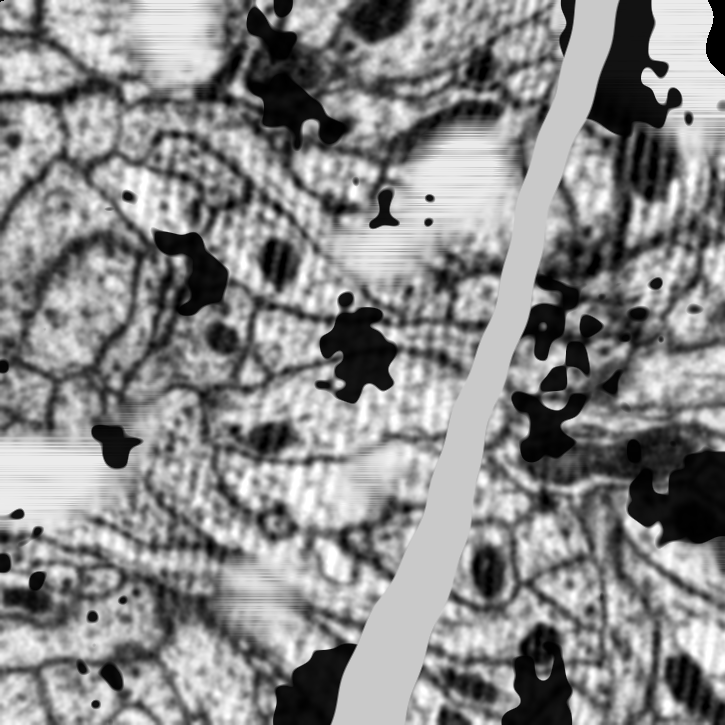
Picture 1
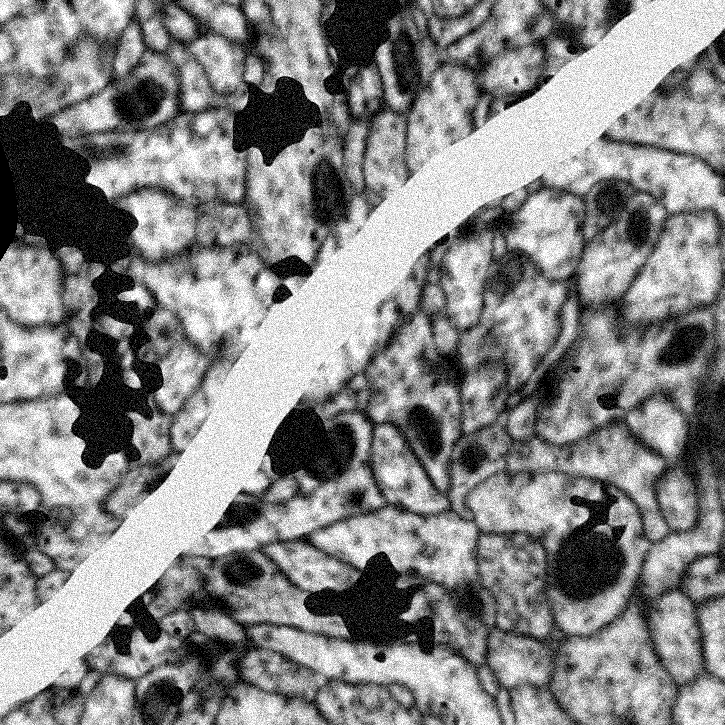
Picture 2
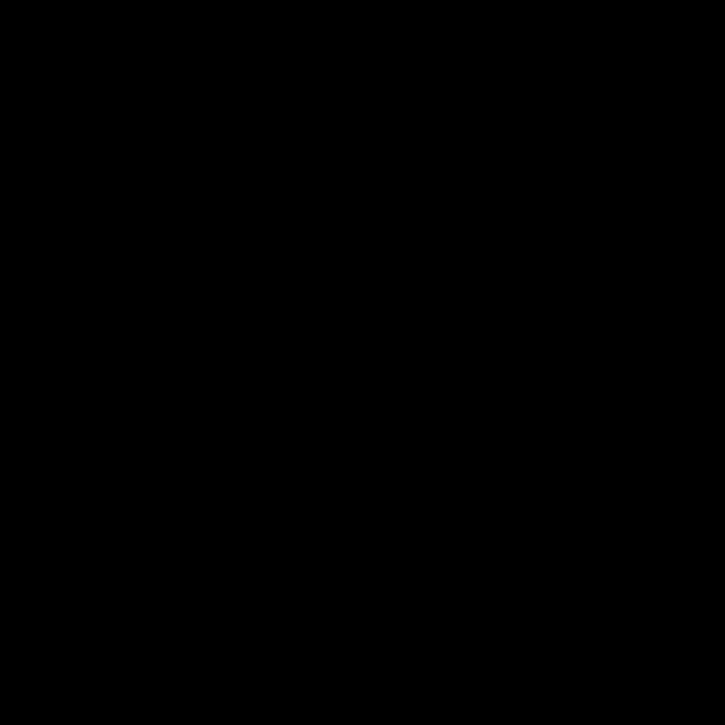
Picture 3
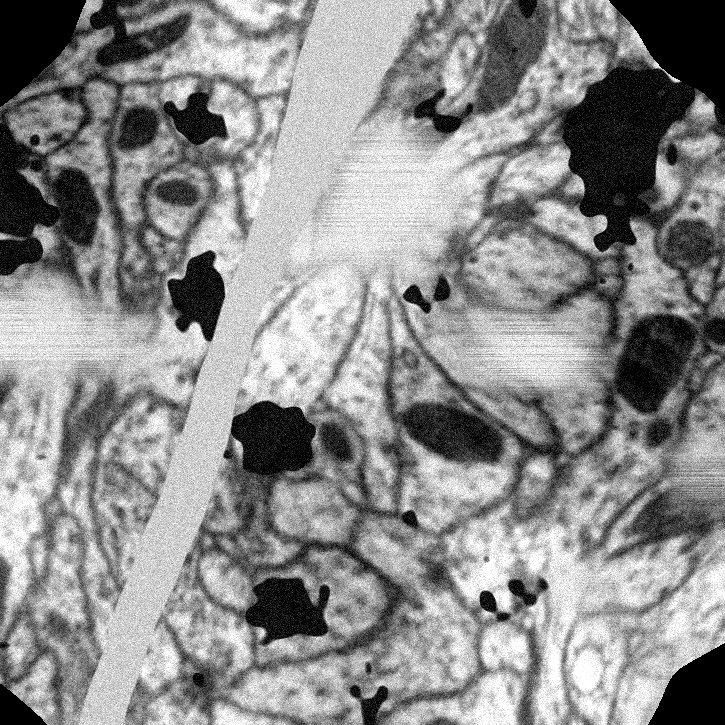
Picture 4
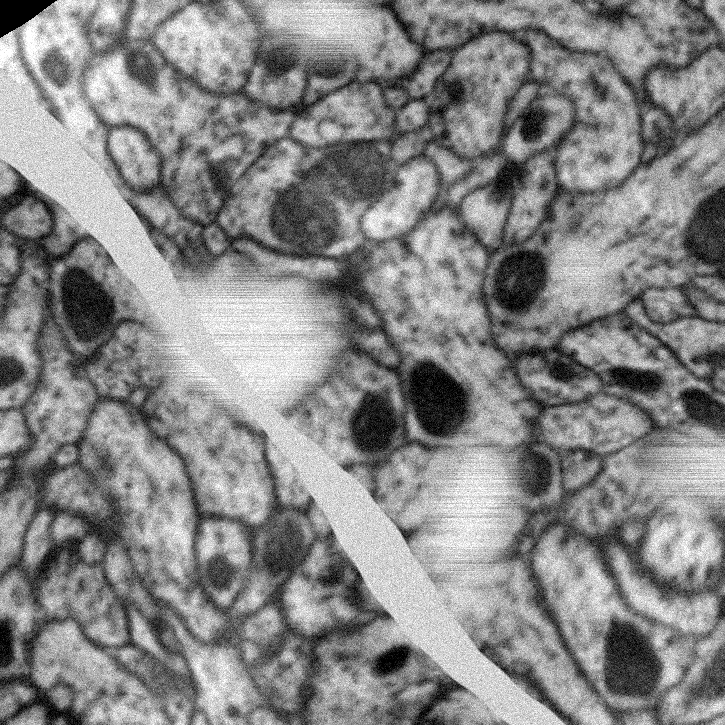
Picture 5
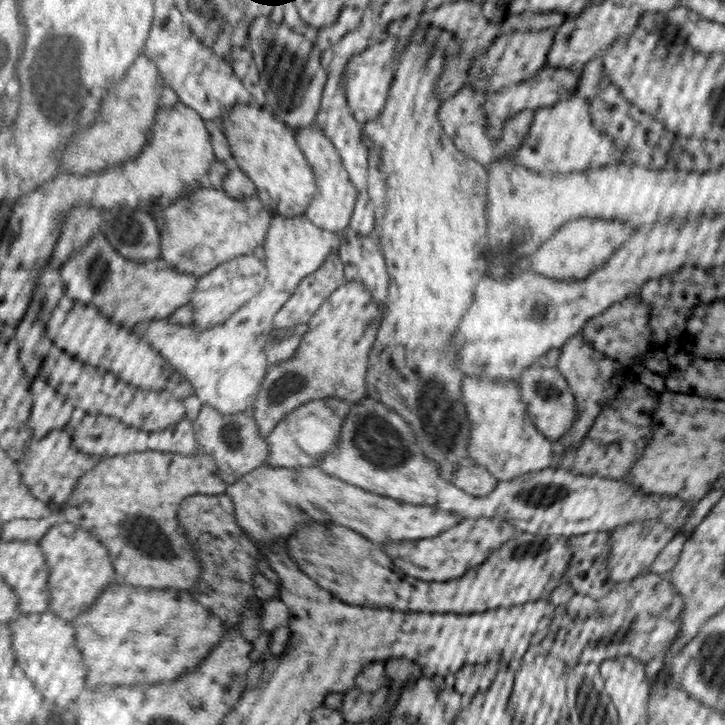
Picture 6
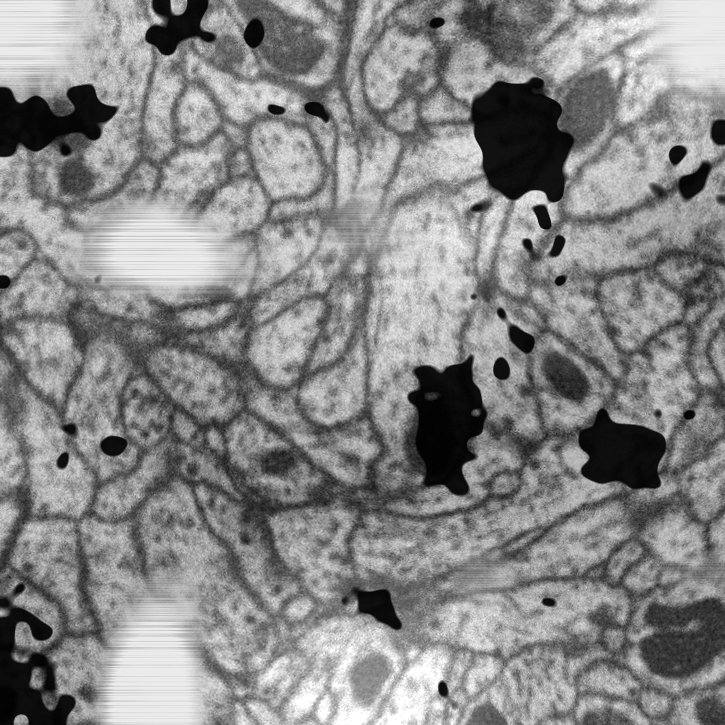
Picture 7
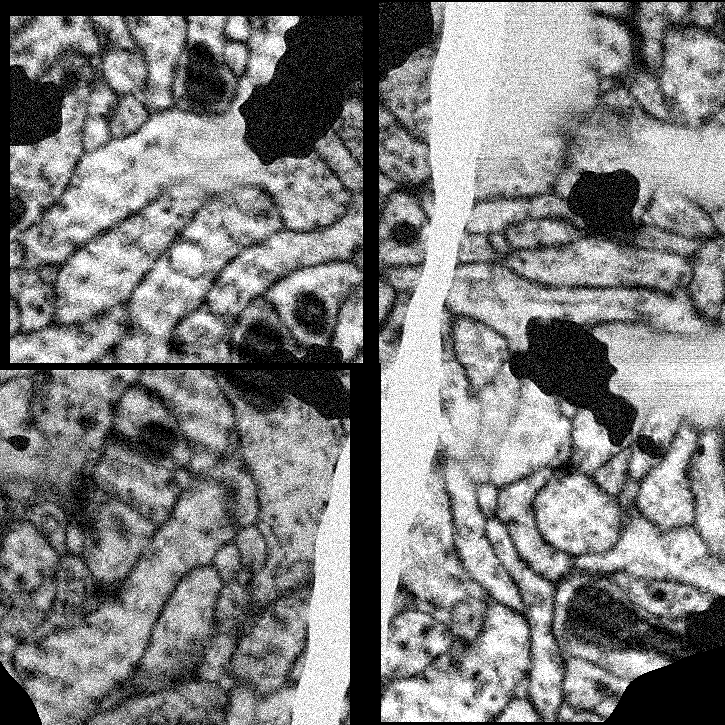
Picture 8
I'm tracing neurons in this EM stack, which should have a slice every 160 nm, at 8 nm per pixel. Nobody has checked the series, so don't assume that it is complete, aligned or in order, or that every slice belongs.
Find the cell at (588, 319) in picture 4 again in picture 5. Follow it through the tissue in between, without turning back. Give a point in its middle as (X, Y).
(354, 113)

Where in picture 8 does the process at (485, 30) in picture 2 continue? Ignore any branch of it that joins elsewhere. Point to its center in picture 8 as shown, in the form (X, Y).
(654, 552)

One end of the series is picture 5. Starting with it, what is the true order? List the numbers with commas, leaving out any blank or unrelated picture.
5, 2, 6, 8, 7, 1, 4

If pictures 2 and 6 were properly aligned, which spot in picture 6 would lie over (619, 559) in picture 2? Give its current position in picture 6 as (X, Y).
(100, 525)

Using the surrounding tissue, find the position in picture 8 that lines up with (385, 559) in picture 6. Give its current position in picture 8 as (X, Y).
(260, 201)

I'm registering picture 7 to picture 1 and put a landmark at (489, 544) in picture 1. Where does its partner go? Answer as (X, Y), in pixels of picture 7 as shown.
(558, 359)

